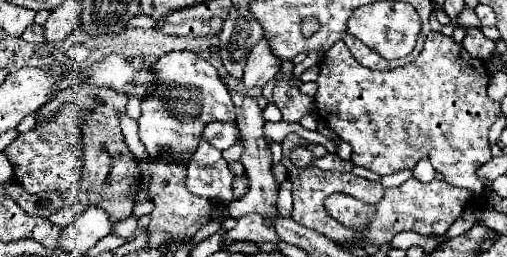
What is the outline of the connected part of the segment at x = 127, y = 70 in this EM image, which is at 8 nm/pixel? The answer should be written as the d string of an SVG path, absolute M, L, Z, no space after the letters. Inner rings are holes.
M109 53L101 61L95 61L93 65L85 67L83 71L89 73L87 79L89 85L111 87L123 93L133 91L139 99L143 99L141 95L143 93L147 95L147 91L151 91L151 83L155 83L155 75L151 75L151 67L137 71L131 65L131 59L127 59L121 53ZM133 79L137 79L139 85L131 85Z

